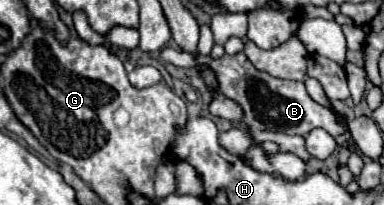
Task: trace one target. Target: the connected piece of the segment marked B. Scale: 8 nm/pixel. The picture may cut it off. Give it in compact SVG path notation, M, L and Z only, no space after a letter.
M236 53L236 55L224 55L220 59L214 57L206 57L204 61L216 75L218 87L220 91L238 101L244 109L244 117L246 123L252 125L258 131L282 131L288 135L306 135L310 133L310 129L314 127L322 127L324 131L328 131L332 137L344 135L348 131L348 127L340 121L348 121L348 117L344 113L338 113L330 107L324 107L320 103L316 103L302 81L288 81L288 79L278 79L278 77L270 77L268 73L262 73L258 69L254 69L254 65L248 61L248 57L244 53Z

